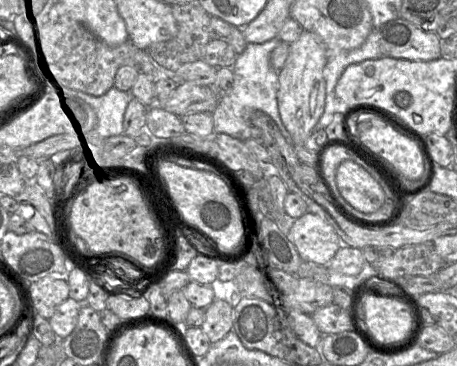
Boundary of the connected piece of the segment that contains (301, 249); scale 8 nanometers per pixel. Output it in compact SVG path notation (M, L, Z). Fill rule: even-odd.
M310 211L295 219L289 230L289 238L303 261L317 264L328 264L341 247L341 239L335 229Z

